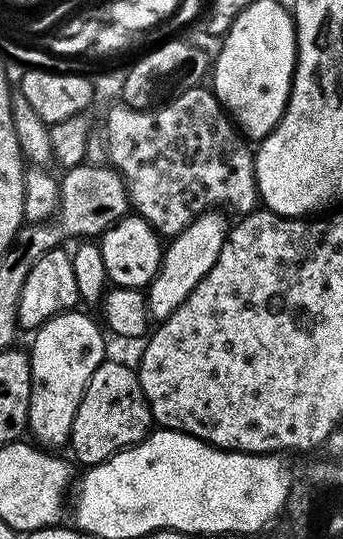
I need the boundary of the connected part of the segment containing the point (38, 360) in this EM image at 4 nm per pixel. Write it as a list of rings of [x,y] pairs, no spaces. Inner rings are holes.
[[[82,309],[61,311],[37,331],[33,332],[34,344],[28,347],[30,356],[30,422],[29,434],[34,434],[43,448],[62,449],[70,442],[72,421],[84,389],[107,358],[106,339],[103,328],[93,323]]]

